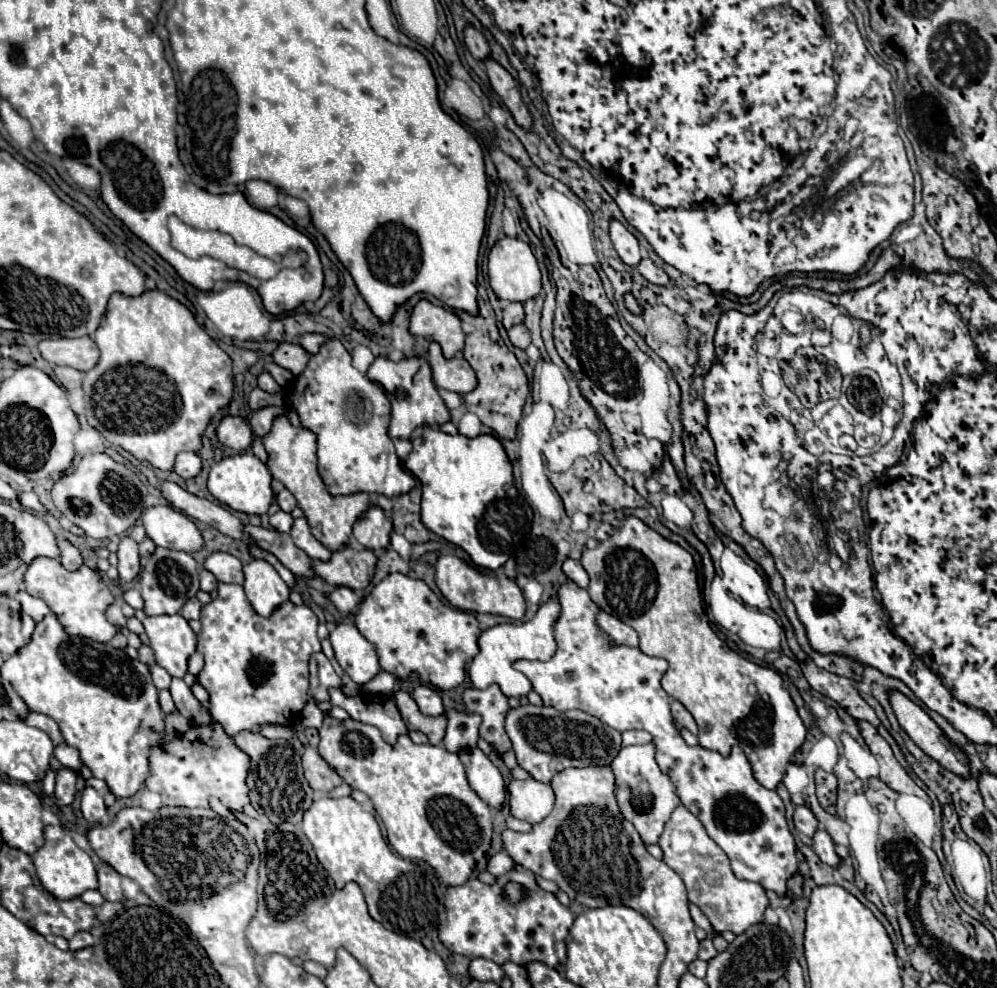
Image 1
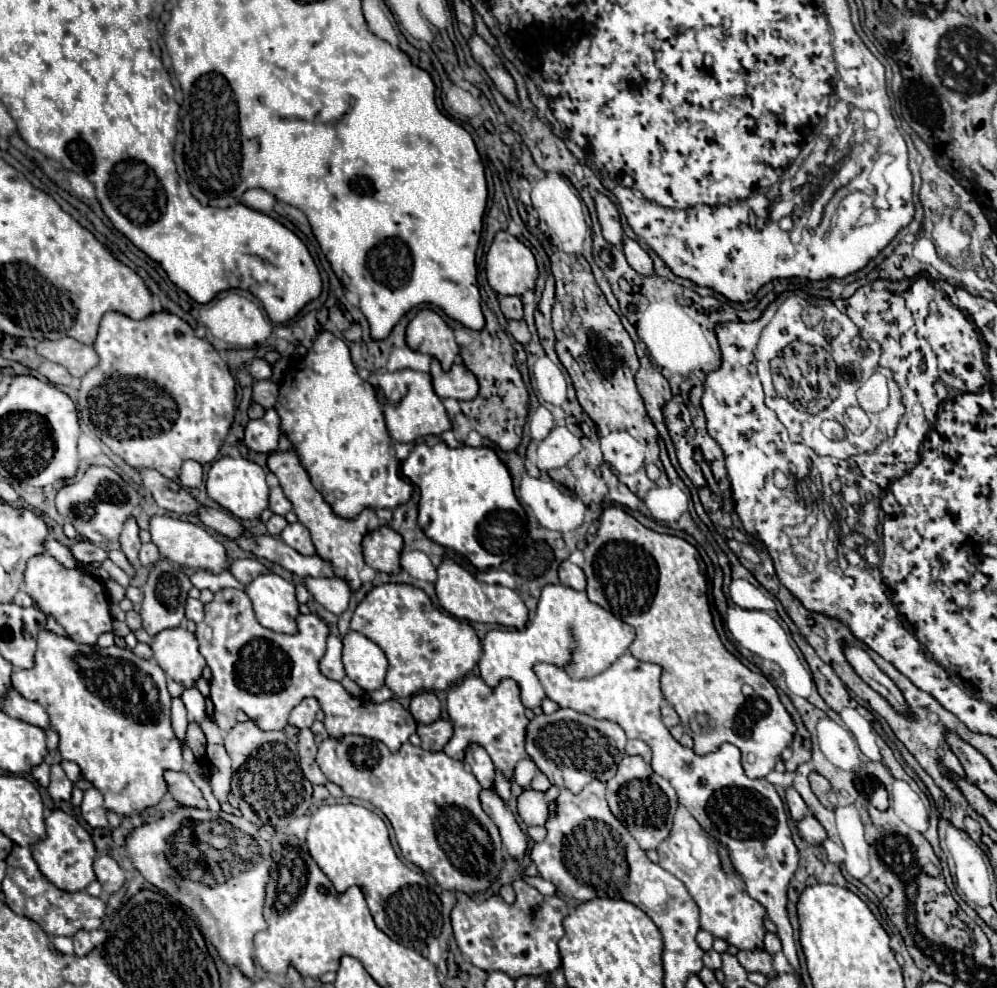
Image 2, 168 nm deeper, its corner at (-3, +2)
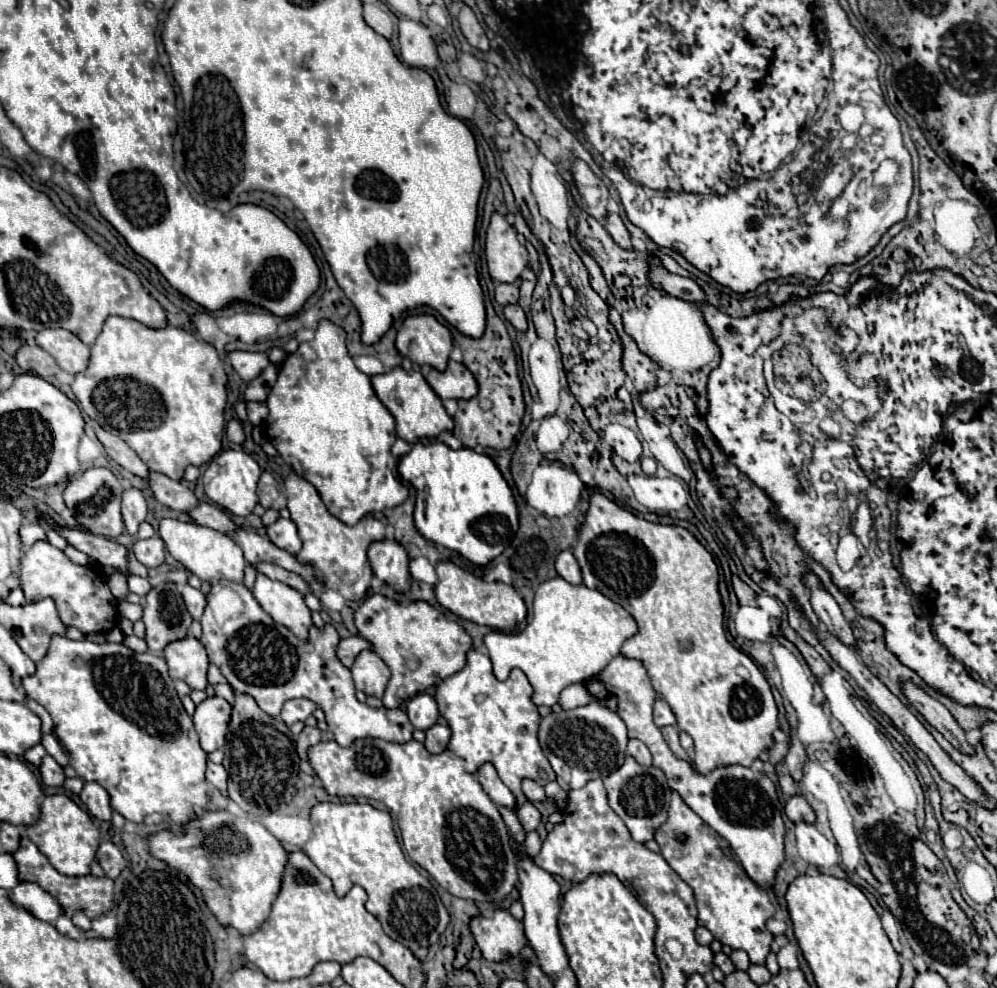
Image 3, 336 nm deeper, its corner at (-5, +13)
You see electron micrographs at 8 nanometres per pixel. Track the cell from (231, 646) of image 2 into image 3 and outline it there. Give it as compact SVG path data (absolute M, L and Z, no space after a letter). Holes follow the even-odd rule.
M220 580L210 588L208 606L200 622L200 642L208 658L220 668L236 692L252 696L266 714L278 716L282 704L290 698L310 698L326 714L330 726L326 736L340 746L350 746L356 738L366 736L396 744L404 744L412 738L412 722L402 708L372 708L366 702L358 702L352 674L336 658L340 636L330 622L326 622L324 628L312 624L310 636L300 640L286 626L276 624L244 584L230 580Z

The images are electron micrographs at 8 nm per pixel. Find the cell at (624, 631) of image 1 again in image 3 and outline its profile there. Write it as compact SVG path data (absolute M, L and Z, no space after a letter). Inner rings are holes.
M560 576L538 586L532 612L534 616L524 630L492 630L484 636L484 644L498 680L506 680L512 668L520 668L528 676L536 706L554 706L564 686L598 674L620 652L624 640L638 632L636 620L620 604L598 590L590 590L584 584L574 586Z

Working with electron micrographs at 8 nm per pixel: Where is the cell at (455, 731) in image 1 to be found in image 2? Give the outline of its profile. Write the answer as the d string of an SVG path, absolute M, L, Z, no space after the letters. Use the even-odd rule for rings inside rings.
M470 745L466 751L466 763L470 765L470 771L480 781L484 789L494 789L494 765L488 753L480 745Z

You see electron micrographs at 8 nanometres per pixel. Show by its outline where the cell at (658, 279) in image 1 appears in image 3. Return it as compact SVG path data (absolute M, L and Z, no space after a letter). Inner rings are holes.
M608 212L608 218L606 218L606 230L610 232L610 236L614 238L614 242L618 246L622 246L624 250L632 250L632 240L630 240L630 232L628 228L624 226L622 218L618 214L612 214Z

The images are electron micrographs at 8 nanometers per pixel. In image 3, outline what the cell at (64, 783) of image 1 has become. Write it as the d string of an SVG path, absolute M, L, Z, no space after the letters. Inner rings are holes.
M44 756L42 766L40 766L40 774L42 774L42 782L46 786L62 786L66 780L64 768L52 756Z

